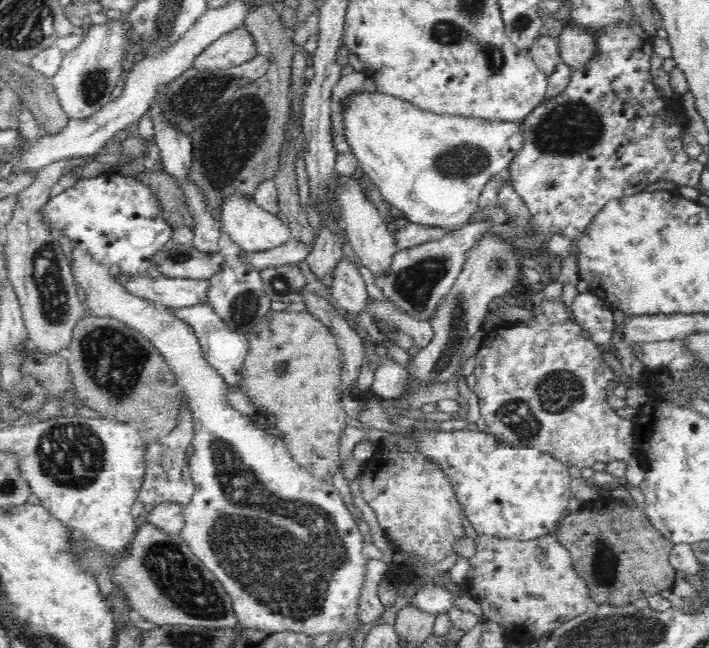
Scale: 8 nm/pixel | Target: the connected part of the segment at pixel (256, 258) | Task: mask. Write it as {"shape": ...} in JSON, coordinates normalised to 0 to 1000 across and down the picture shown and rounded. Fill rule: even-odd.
{"shape":[[[417,369],[403,373],[403,378],[392,380],[391,384],[375,386],[368,390],[347,389],[344,397],[361,412],[374,415],[401,407],[417,407],[423,410],[440,389],[444,377],[433,377]]]}

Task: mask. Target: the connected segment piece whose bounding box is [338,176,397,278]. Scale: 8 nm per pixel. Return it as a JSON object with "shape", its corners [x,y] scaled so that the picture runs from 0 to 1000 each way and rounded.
{"shape":[[[482,272],[481,287],[477,290],[477,310],[482,318],[482,340],[488,373],[495,378],[505,401],[525,420],[528,429],[544,429],[550,423],[550,410],[560,389],[559,369],[547,358],[547,343],[539,336],[533,321],[516,306],[505,279]]]}

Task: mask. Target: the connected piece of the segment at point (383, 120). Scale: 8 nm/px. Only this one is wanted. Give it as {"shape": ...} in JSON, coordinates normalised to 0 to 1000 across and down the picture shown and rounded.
{"shape":[[[502,142],[502,147],[492,170],[482,170],[485,208],[494,221],[494,235],[557,329],[591,349],[629,356],[629,361],[642,361],[660,346],[669,327],[676,324],[676,302],[683,285],[717,261],[742,222],[743,199],[736,187],[685,187],[598,174],[575,157],[539,144]]]}

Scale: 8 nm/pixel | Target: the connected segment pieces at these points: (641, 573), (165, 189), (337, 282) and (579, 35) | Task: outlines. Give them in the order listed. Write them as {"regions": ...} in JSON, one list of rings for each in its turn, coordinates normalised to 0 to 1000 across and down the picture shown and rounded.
{"regions":[[[[856,765],[822,776],[815,790],[803,792],[788,807],[781,826],[804,850],[808,875],[828,900],[838,934],[886,935],[900,923],[914,924],[935,910],[948,909],[958,890],[944,866],[944,855],[952,840],[918,810],[908,785],[900,779],[886,781],[876,770]]],[[[207,261],[192,273],[221,306],[224,332],[243,353],[267,350],[274,353],[274,333],[262,315],[262,298],[248,273],[234,264]]],[[[484,397],[480,401],[474,423],[471,423],[467,451],[482,478],[501,488],[513,478],[516,480],[516,466],[520,460],[519,452],[516,452],[516,440],[502,415],[502,406],[494,400]]],[[[801,31],[790,52],[787,71],[795,97],[815,106],[829,102],[829,96],[841,86],[843,63],[839,52],[822,49]]]]}

